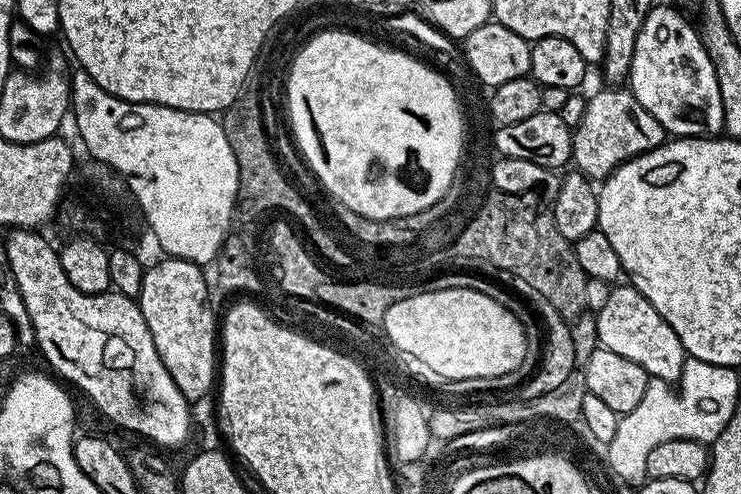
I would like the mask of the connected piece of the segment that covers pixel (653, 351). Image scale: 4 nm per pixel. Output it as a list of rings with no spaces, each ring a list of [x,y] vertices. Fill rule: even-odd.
[[[625,286],[612,288],[610,298],[606,298],[606,306],[595,313],[596,338],[599,347],[614,350],[614,354],[622,354],[622,358],[630,358],[630,362],[638,362],[642,370],[646,370],[653,380],[679,381],[686,353],[678,334],[654,310],[654,306],[637,288]]]

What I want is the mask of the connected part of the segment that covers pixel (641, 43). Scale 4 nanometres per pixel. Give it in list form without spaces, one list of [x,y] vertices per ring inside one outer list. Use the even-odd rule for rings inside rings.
[[[657,3],[646,14],[638,42],[634,45],[634,62],[627,83],[638,102],[676,138],[716,138],[724,132],[722,90],[718,90],[716,67],[706,54],[699,31],[676,8]]]

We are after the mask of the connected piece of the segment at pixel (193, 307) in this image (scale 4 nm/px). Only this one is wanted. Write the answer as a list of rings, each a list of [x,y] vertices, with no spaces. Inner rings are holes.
[[[160,259],[164,260],[145,271],[138,303],[162,366],[166,366],[185,398],[196,402],[211,388],[213,391],[218,380],[218,320],[212,317],[208,305],[210,284],[204,281],[205,269],[201,265],[189,260]]]

